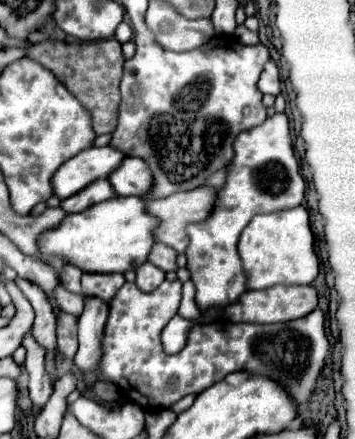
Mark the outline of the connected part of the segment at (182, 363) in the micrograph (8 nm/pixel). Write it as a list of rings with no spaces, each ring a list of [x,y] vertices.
[[[164,280],[164,284],[150,294],[128,282],[118,290],[110,302],[110,318],[102,340],[102,380],[114,382],[120,390],[124,390],[128,400],[138,402],[142,408],[170,408],[180,398],[200,394],[226,374],[240,370],[274,378],[292,394],[296,402],[310,396],[330,350],[322,310],[316,308],[308,316],[286,324],[214,322],[210,326],[194,326],[190,328],[186,346],[180,354],[168,356],[162,350],[160,335],[168,320],[178,313],[180,296],[182,284],[178,280]]]

